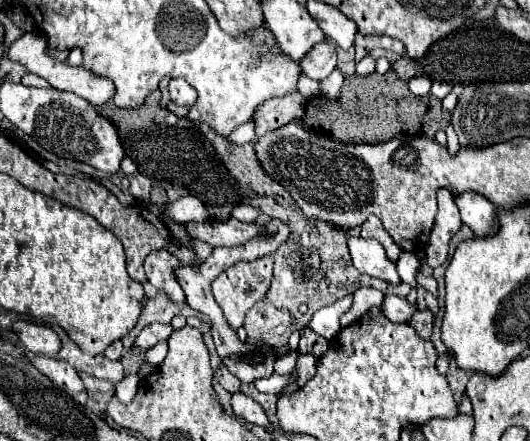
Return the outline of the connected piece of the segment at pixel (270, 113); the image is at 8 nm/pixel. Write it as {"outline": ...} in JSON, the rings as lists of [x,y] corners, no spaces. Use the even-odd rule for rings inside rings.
{"outline":[[[288,94],[284,98],[268,100],[254,114],[256,134],[262,138],[280,126],[286,126],[288,122],[300,122],[304,118],[304,106],[306,98],[302,94]]]}

